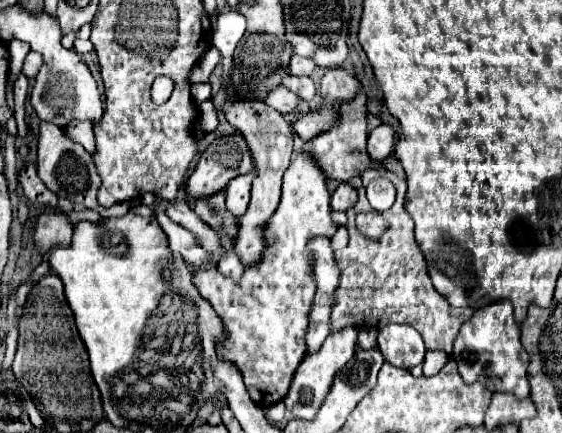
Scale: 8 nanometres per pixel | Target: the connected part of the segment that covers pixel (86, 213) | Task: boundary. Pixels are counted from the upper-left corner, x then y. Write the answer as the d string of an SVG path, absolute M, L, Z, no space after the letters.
M71 210L71 212L67 214L67 218L69 218L73 224L77 224L77 222L81 222L81 220L91 220L91 222L97 224L99 214L97 214L95 210Z

